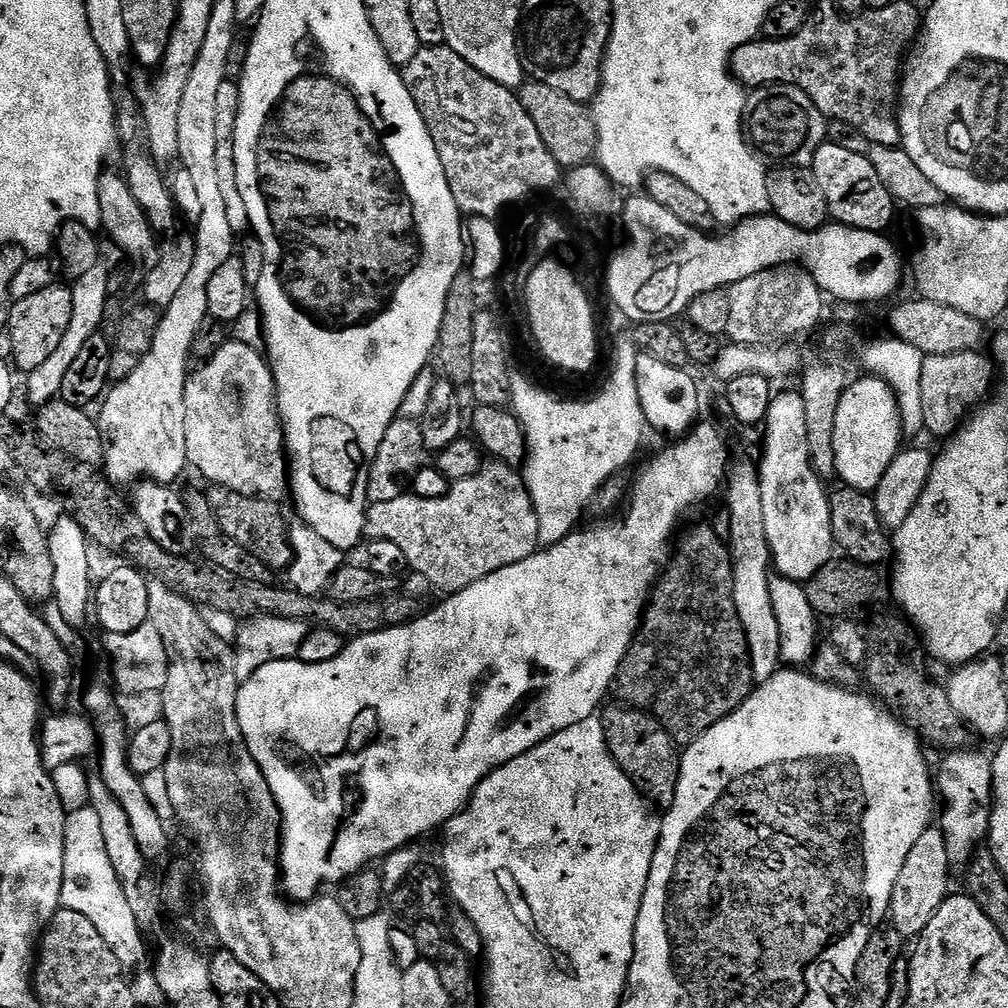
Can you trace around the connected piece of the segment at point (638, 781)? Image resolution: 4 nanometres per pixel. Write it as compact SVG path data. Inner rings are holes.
M627 706L616 707L620 708L605 707L602 712L604 741L612 760L627 774L645 801L653 800L661 806L671 804L676 793L677 745L673 744L662 725L648 713L637 712L635 708Z

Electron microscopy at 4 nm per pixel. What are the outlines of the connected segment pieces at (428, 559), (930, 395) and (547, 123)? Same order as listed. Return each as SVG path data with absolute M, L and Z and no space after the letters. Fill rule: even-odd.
M477 470L465 480L457 480L444 496L423 500L415 494L401 494L390 502L369 503L368 513L362 516L362 532L367 539L392 542L404 555L404 563L413 568L428 584L433 584L445 597L482 582L490 574L514 562L522 562L537 551L537 518L525 493L512 489L512 484L500 472Z
M979 351L959 352L958 354L942 354L941 356L925 356L922 362L922 418L923 431L932 436L947 438L956 431L958 425L989 395L988 387L994 384L994 368L980 357Z
M535 82L521 84L518 95L522 110L526 110L526 114L530 114L530 122L538 126L538 134L546 150L550 150L553 158L560 163L561 169L574 169L593 155L596 130L581 101L562 95L557 88Z

